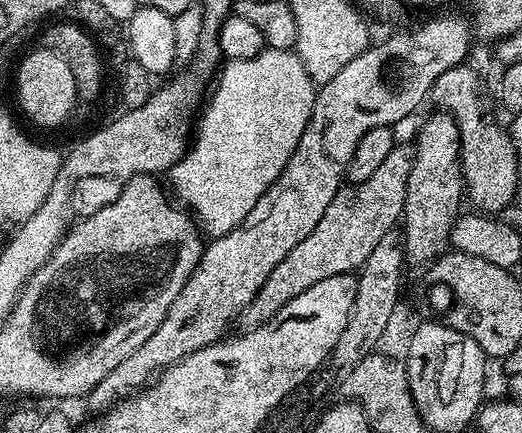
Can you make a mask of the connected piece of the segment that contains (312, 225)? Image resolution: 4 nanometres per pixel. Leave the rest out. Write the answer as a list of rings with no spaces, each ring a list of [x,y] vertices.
[[[438,16],[426,21],[419,28],[411,32],[398,32],[387,40],[371,43],[365,48],[336,78],[321,85],[315,91],[312,114],[308,118],[308,126],[304,126],[304,134],[300,134],[300,142],[296,150],[292,150],[292,158],[284,166],[284,170],[260,194],[260,198],[248,210],[244,222],[236,226],[226,236],[215,236],[202,249],[200,262],[192,270],[188,282],[184,282],[184,290],[176,294],[172,306],[168,306],[168,314],[164,314],[164,322],[156,326],[152,338],[144,342],[112,374],[100,378],[100,382],[85,397],[84,403],[91,408],[91,413],[101,414],[108,408],[113,408],[119,400],[133,396],[135,392],[145,389],[161,373],[162,369],[170,368],[173,364],[179,364],[186,356],[191,356],[196,350],[200,350],[209,344],[219,343],[223,339],[226,326],[236,320],[250,304],[252,298],[268,282],[268,274],[288,258],[295,246],[300,246],[312,230],[316,230],[316,222],[320,222],[324,210],[328,210],[328,202],[338,189],[343,187],[346,168],[352,162],[352,154],[356,152],[356,146],[360,144],[360,138],[368,134],[368,130],[376,130],[376,126],[398,126],[401,120],[406,120],[418,107],[427,103],[432,86],[440,74],[459,67],[462,60],[470,52],[470,36],[472,40],[472,24],[469,19],[462,16]]]

